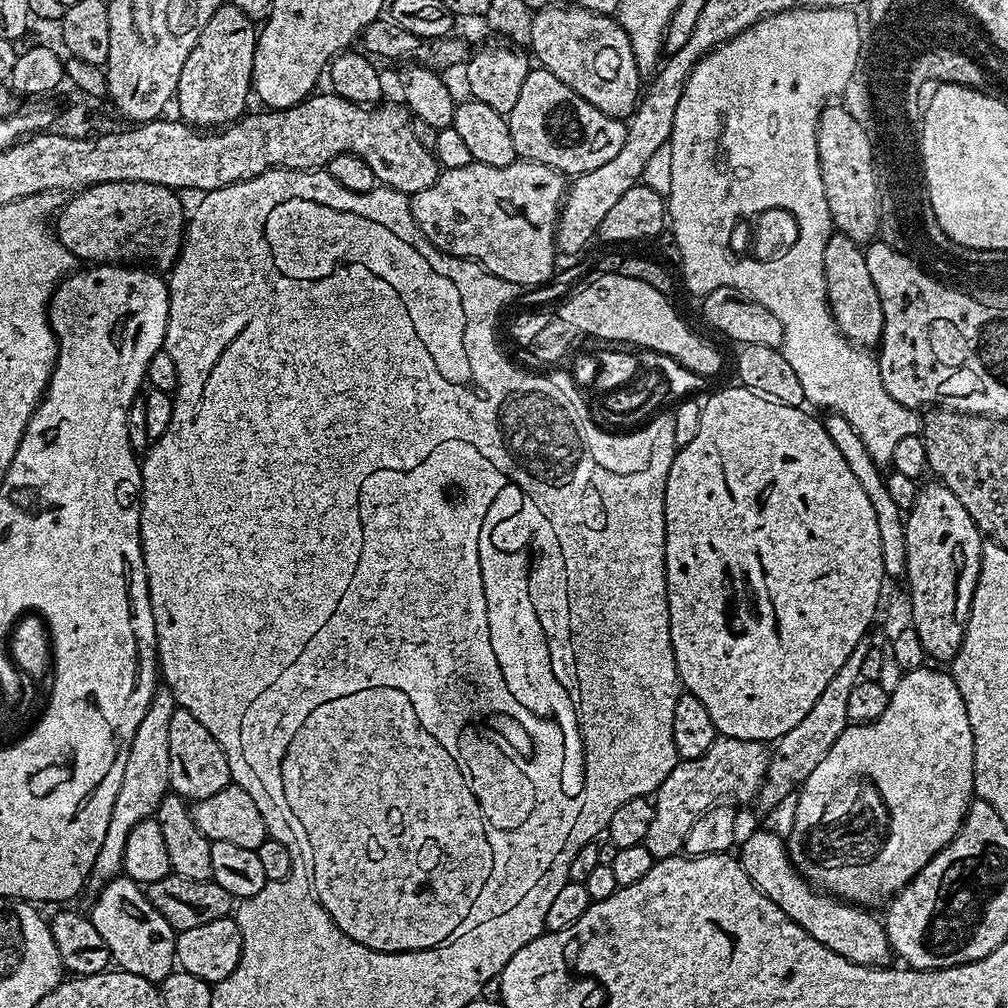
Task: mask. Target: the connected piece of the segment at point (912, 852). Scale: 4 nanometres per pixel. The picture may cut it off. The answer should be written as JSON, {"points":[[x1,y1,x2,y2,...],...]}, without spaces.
{"points":[[925,666,903,673,898,688,888,697,886,710,882,710,877,720,869,720,867,724,849,723,822,762,799,785,796,817,790,821,790,827,798,830,813,824,816,816,820,816,820,804,828,800,832,788,852,776,852,772,872,772,876,784,884,788,888,808,896,816,892,840,888,840,888,848,884,848,884,856,876,864,842,870,808,867,802,875,833,898,857,906,883,905,956,837,974,799,974,734,970,730,970,717,966,715,966,702,958,694,951,671,939,672]]}

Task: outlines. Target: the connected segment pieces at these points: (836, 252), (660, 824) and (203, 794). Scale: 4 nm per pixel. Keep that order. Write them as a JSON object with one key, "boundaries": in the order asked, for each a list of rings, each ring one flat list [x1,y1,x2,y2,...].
{"boundaries":[[[839,234,829,236,824,251,824,280,828,283,828,305,840,333,865,350,875,349,882,334,882,302,878,290,874,290,874,278,870,278,861,245]],[[717,735,706,754,677,762,654,793,654,822,650,822,650,831,644,839,646,850,656,860,677,855,683,849,686,834,690,834,690,826,698,822,707,808,728,798,731,792,740,800,755,801,768,775,769,759,767,743]],[[177,706,170,718,170,778,168,787,186,802,195,802,218,794,227,784,232,783,230,762,218,746,214,734,190,714,190,710]]]}

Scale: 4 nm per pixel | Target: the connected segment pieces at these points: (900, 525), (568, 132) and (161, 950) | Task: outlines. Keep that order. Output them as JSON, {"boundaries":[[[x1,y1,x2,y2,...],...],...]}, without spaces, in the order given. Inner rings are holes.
{"boundaries":[[[835,414,825,416,828,417,823,417,822,423,826,434,830,434,830,442,834,442,834,446,838,446,838,454,842,454,846,466,850,466,850,474,854,474,854,478,858,478,858,486,862,486,862,490,866,490,866,498,870,498,870,506,874,506,874,518,878,522,878,538,882,546,885,577,907,577,906,530,904,529,906,516,901,512,898,502,894,502,894,498,890,498,888,481,881,465,877,464,875,458,870,454,870,450,866,450,858,430,854,430,854,426,850,426,850,422,846,422,844,416]],[[539,66,533,67,526,74,526,82,522,82,518,102,514,106,514,110,510,110,506,119,510,126,510,139,514,141,514,150,520,160,545,164,568,178,578,177,583,172,590,170,598,170,598,166,610,162,610,158,614,158,614,154,618,154,618,150,622,150,628,133,625,121,615,120,612,116,602,114,602,110,590,106,590,102,586,102,586,98,574,94,574,90,570,90,570,86,566,86,566,82,554,78,554,74,550,74]],[[123,874,116,876,103,888,95,893,96,901,92,904,90,918,94,922,94,930,102,934,102,942,110,950,115,967,121,972,138,974,138,978,146,978,153,982,164,980,177,967,176,963,176,929,154,910,154,906,149,902,145,889,134,883,130,877]]]}

